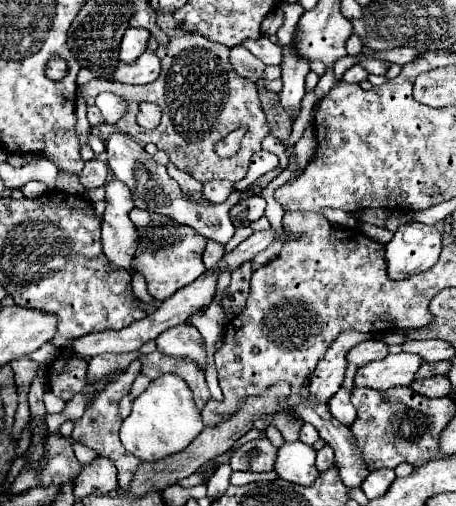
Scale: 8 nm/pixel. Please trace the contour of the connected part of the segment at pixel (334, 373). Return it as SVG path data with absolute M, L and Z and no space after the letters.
M343 332L327 350L325 358L317 364L311 382L309 382L309 396L313 404L327 404L327 400L341 388L343 378L345 378L345 368L347 368L347 352L371 338L371 334L359 334L359 332Z

